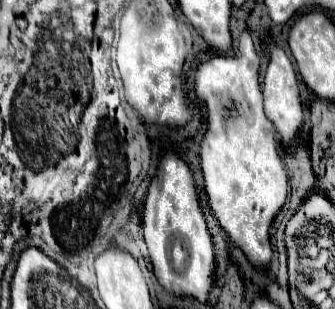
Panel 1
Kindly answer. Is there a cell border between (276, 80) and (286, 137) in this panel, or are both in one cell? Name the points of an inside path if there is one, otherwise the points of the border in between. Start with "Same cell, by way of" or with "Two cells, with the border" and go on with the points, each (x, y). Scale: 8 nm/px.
Same cell, by way of (286, 126)

